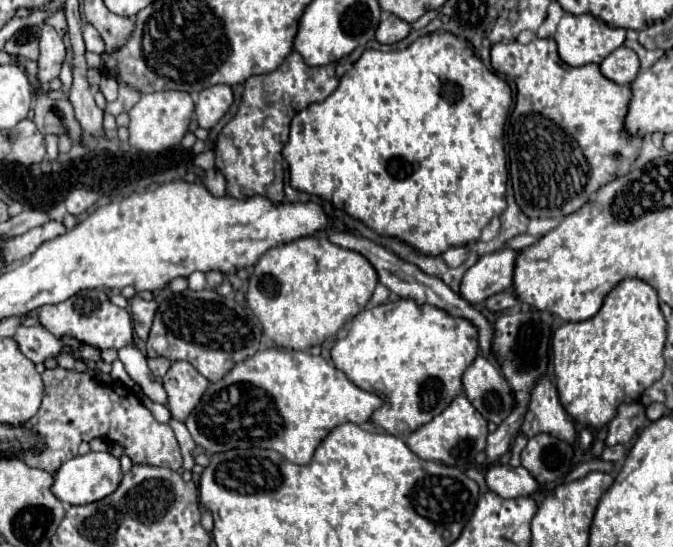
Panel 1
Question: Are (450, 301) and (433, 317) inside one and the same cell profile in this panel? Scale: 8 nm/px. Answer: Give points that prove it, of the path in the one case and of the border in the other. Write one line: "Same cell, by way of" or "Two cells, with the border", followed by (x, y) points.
Two cells, with the border (400, 298), (411, 298), (419, 305), (431, 304), (449, 312), (452, 316), (470, 320), (478, 329), (480, 350)

